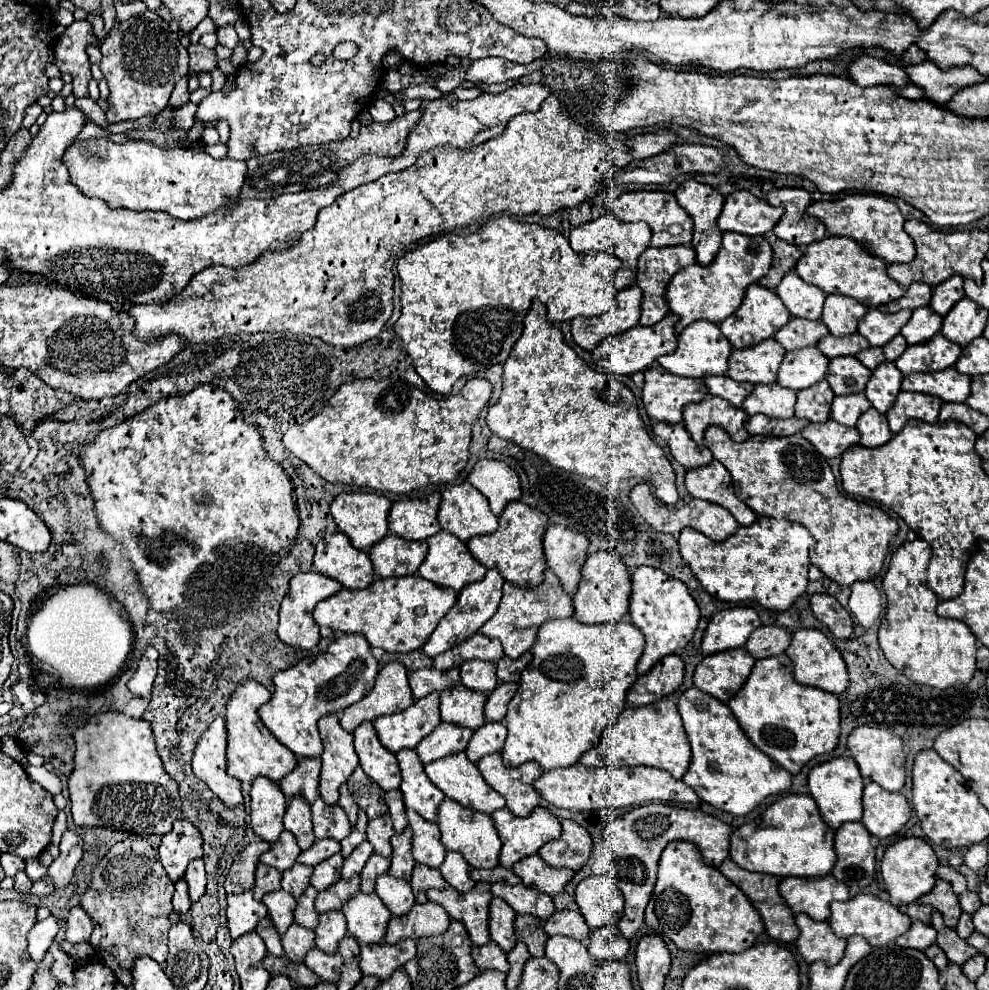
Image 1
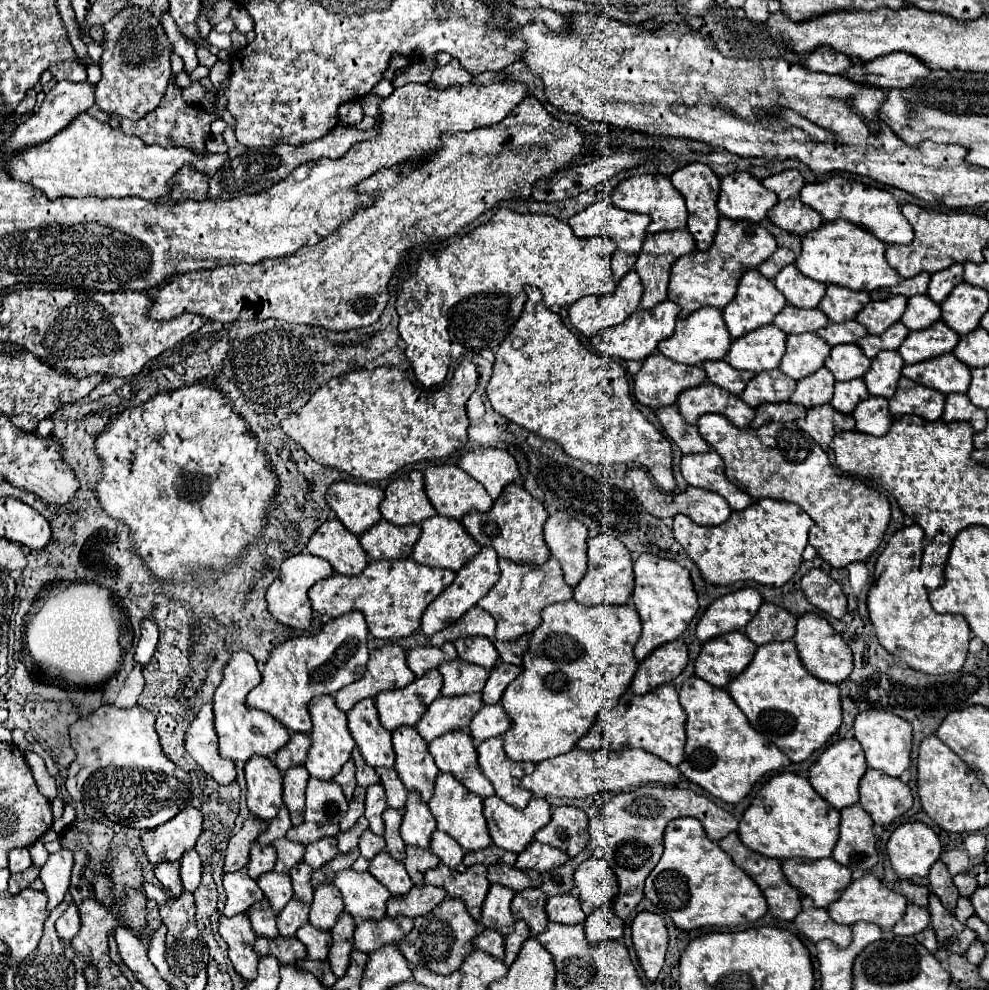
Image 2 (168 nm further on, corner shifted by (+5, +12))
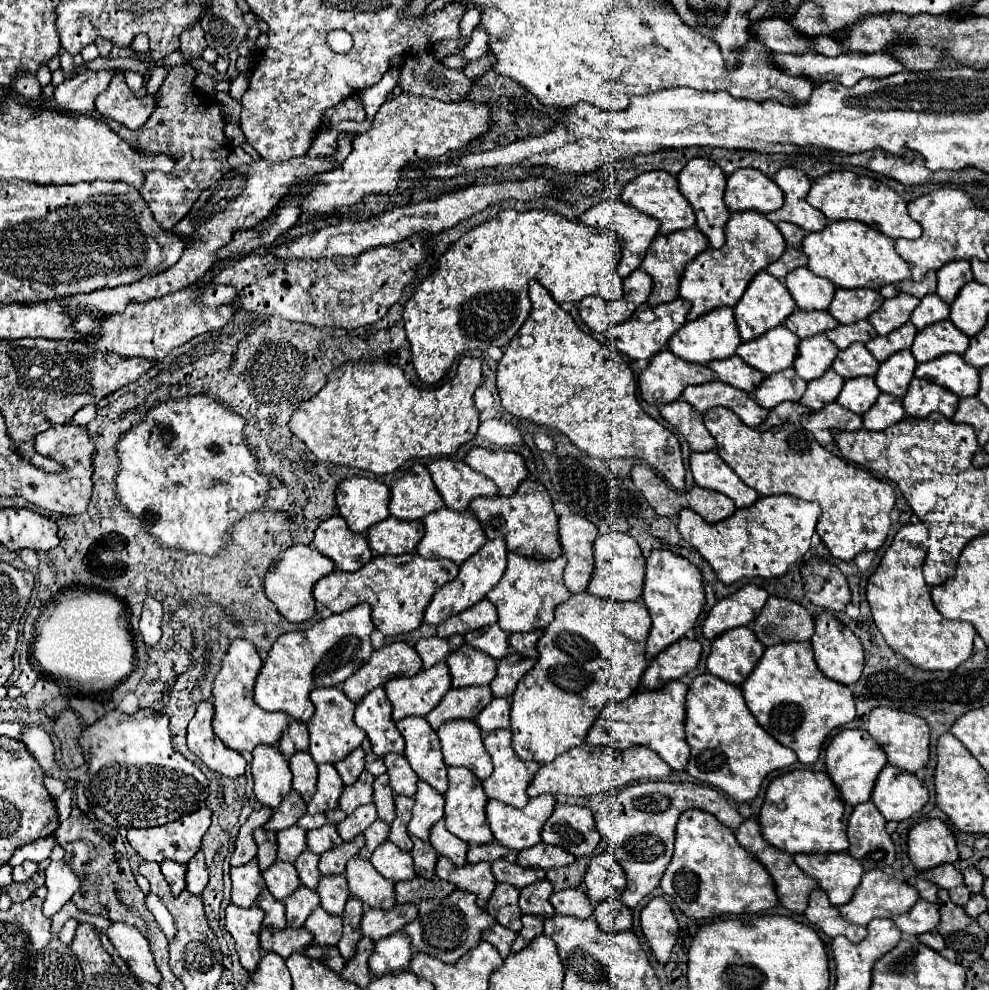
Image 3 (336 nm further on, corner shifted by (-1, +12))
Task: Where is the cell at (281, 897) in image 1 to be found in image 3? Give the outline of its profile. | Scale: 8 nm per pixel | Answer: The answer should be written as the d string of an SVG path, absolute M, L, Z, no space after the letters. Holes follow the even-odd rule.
M281 860L271 864L271 868L267 868L263 872L263 878L265 878L265 884L267 884L269 892L277 900L285 900L301 884L295 866L291 862L281 862Z

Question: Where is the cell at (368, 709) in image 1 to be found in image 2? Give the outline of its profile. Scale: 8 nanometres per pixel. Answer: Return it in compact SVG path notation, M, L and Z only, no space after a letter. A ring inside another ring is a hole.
M389 644L371 652L367 672L361 680L341 688L335 702L343 712L349 712L357 702L375 698L379 692L405 688L415 680L415 674L405 664L405 652L397 644Z

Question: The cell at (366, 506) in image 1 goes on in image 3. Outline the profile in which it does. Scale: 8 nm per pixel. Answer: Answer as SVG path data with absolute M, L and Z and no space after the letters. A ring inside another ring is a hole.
M353 476L353 478L347 478L343 480L339 486L337 486L337 508L339 508L339 514L345 518L345 522L349 524L349 528L353 532L367 532L367 528L371 528L373 524L385 520L389 516L389 488L379 482L379 480L373 480L373 478L365 478L365 476Z

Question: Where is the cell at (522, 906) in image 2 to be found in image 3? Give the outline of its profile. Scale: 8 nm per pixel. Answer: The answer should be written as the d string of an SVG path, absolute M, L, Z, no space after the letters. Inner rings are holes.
M539 880L521 890L519 908L523 914L537 914L543 918L551 918L555 914L549 896L553 894L553 886L549 880Z

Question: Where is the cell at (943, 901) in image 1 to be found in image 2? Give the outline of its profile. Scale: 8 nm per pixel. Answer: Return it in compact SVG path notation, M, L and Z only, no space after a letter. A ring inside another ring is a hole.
M937 860L933 866L931 866L931 872L927 878L919 880L919 884L925 884L933 894L939 896L941 904L945 904L945 908L949 908L953 912L955 904L957 904L957 898L959 898L959 892L953 884L953 878L951 874L947 872L947 866Z

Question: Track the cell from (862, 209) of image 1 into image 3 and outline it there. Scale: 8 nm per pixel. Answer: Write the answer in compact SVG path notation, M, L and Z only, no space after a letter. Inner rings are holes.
M847 170L819 176L807 194L807 202L813 208L821 210L833 222L835 220L859 220L863 224L869 224L881 230L885 236L893 240L897 238L915 240L921 236L921 226L907 214L907 204L895 190L891 190L883 182L877 182L867 176L857 176Z

